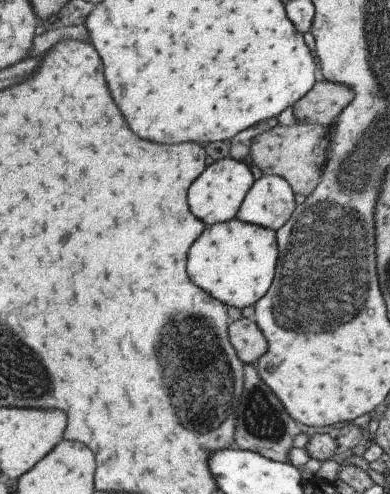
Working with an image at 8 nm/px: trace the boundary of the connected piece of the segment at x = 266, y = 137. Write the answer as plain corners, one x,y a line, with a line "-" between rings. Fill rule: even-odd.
303,123
295,126
273,124
271,128
259,133
251,140
247,162
255,164
262,175
283,177
293,194
308,197
319,184
329,141
329,131
322,124

